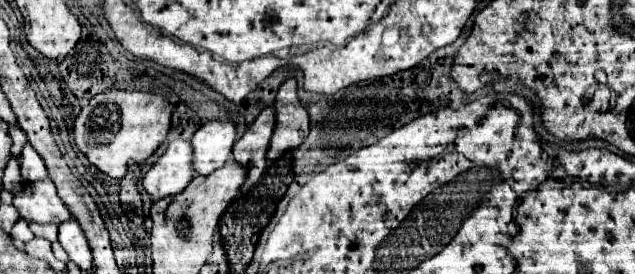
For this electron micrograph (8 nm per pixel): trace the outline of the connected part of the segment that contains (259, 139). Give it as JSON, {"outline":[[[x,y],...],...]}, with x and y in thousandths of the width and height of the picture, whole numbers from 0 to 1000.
{"outline":[[[417,394],[405,423],[405,438],[392,460],[392,474],[380,496],[380,511],[370,518],[367,577],[389,613],[389,650],[386,672],[380,679],[380,701],[389,701],[405,664],[405,650],[411,650],[420,591],[417,562],[420,562],[430,467],[433,467],[430,394]]]}

